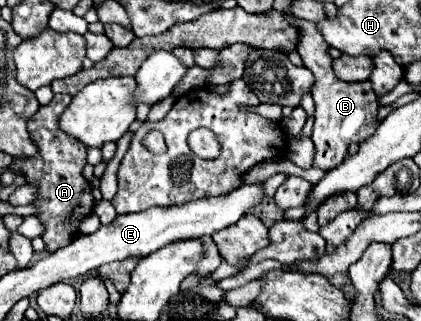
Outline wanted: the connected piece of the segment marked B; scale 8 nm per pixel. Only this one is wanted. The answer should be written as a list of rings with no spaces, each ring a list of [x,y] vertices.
[[[300,18],[292,20],[300,22],[300,30],[304,30],[304,38],[300,38],[300,48],[298,54],[304,60],[304,66],[312,70],[314,74],[314,86],[312,86],[312,98],[316,102],[316,112],[314,112],[314,130],[312,130],[312,142],[316,146],[316,156],[314,156],[314,166],[320,170],[332,170],[344,162],[348,154],[348,146],[352,142],[362,142],[372,132],[376,132],[378,122],[378,106],[376,106],[376,94],[372,90],[370,80],[364,82],[342,82],[334,76],[332,72],[332,58],[328,56],[328,44],[324,42],[322,34],[316,30],[314,22],[306,22]]]

